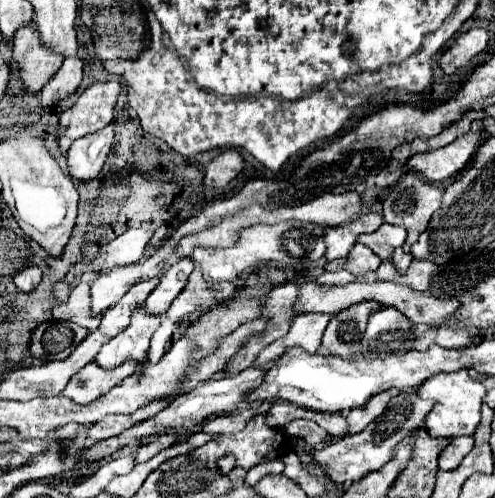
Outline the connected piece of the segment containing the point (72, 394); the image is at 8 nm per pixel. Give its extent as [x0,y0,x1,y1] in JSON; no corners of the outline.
[62,362,136,406]

